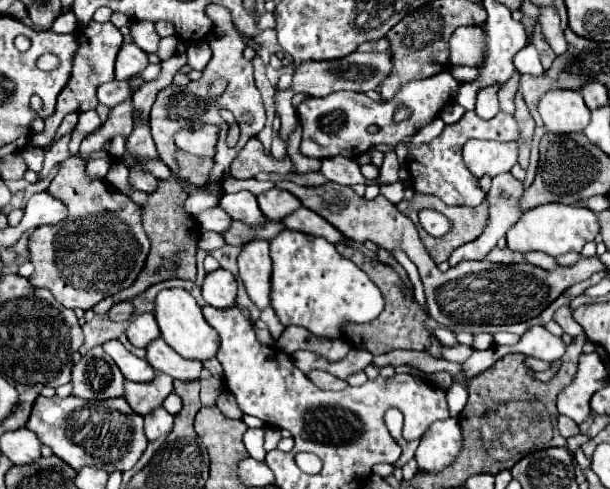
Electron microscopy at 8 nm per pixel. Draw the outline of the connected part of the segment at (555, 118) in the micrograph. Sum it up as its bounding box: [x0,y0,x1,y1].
[539,90,591,132]

